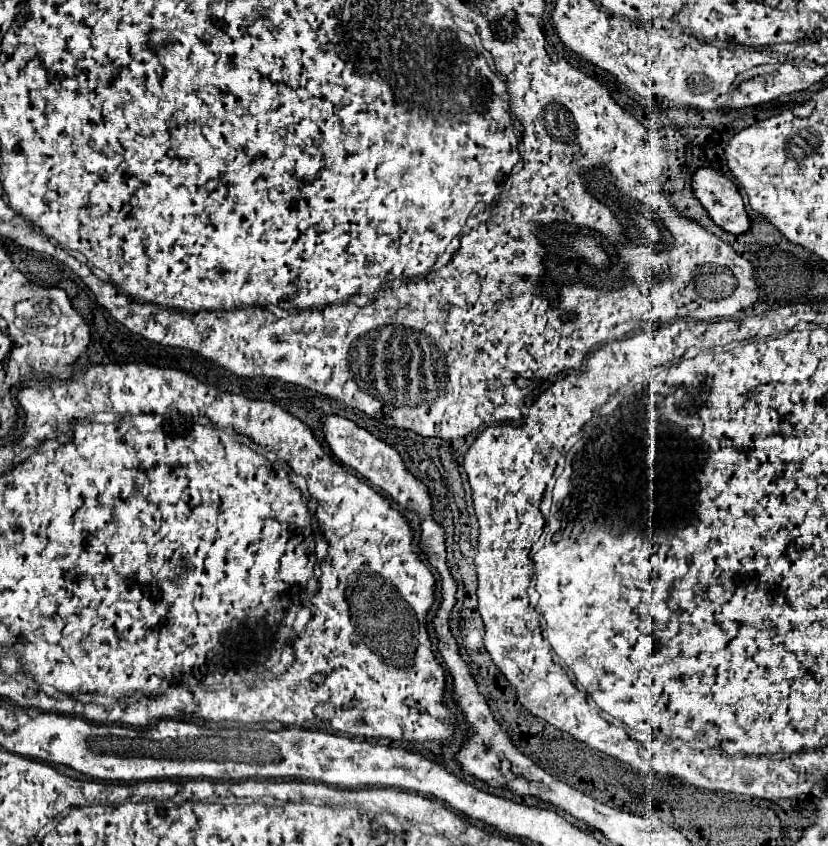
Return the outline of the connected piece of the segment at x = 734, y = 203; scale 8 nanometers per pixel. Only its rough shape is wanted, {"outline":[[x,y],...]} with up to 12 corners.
{"outline":[[715,169],[693,175],[693,193],[727,233],[751,221],[735,183]]}

